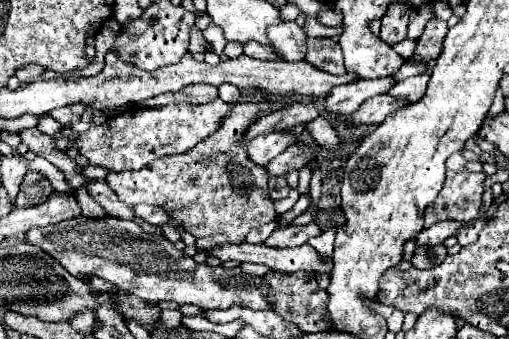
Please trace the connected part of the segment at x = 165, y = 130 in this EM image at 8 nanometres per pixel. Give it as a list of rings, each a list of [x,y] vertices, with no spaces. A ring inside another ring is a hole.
[[[217,98],[215,102],[201,104],[201,106],[167,104],[159,108],[123,112],[113,116],[101,126],[89,128],[83,134],[71,130],[67,124],[61,126],[59,132],[69,140],[73,140],[75,146],[79,148],[79,154],[87,156],[93,166],[105,166],[113,172],[123,172],[123,170],[139,170],[163,156],[189,152],[197,142],[209,138],[211,132],[217,132],[217,128],[221,128],[221,122],[227,116],[227,112],[229,112],[229,104]]]

